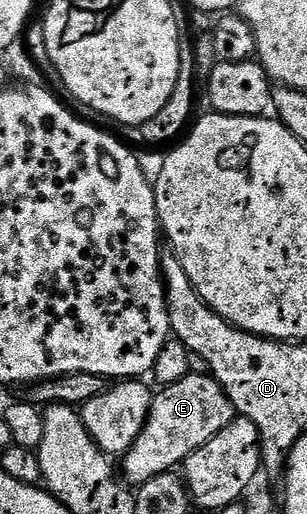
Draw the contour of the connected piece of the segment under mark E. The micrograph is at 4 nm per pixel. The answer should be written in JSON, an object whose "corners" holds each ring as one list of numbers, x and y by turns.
{"corners":[[189,374,181,381,162,388,152,398,147,424,141,429,137,441,133,441,126,455,122,456,122,478,128,484,142,485,153,477,174,472,178,463,180,466,198,447,221,433,221,429,225,429,235,418,235,406,210,374]]}

